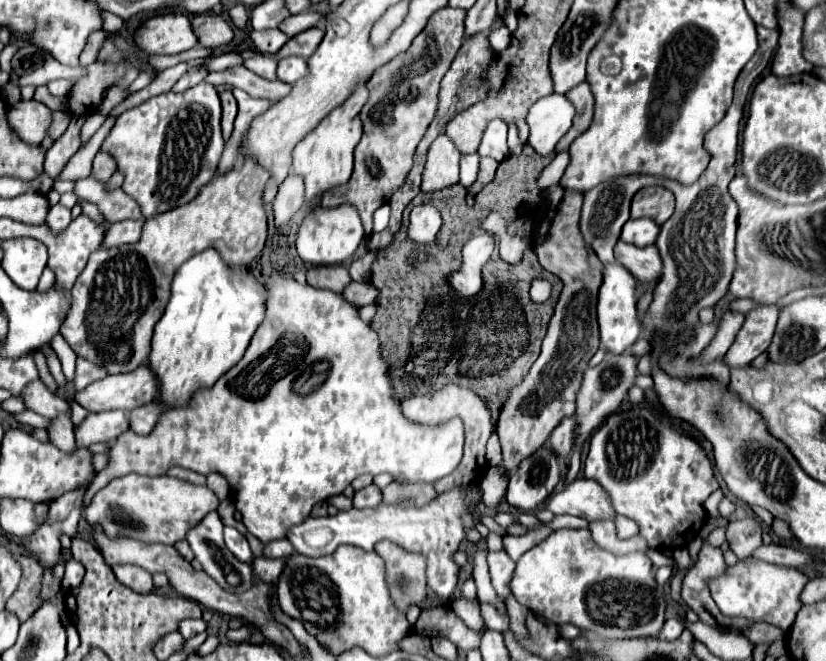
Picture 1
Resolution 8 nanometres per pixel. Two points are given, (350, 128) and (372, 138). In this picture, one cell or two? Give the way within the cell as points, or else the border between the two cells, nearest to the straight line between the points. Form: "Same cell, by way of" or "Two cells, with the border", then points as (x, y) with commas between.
Two cells, with the border (318, 200), (325, 191), (339, 185), (344, 185), (353, 174), (354, 150), (362, 137), (360, 114), (369, 100), (366, 80)

